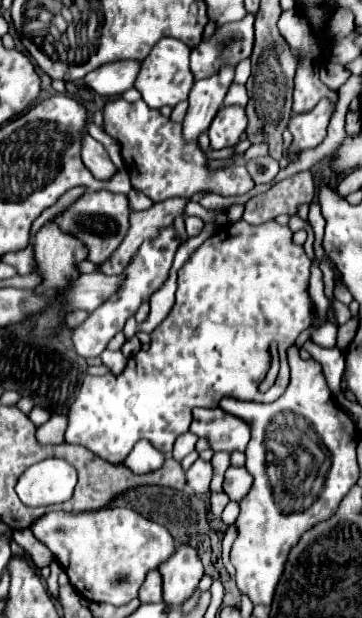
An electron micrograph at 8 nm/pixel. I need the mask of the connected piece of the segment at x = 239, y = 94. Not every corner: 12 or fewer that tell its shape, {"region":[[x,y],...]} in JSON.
{"region":[[232,83],[224,105],[246,105],[244,85]]}

